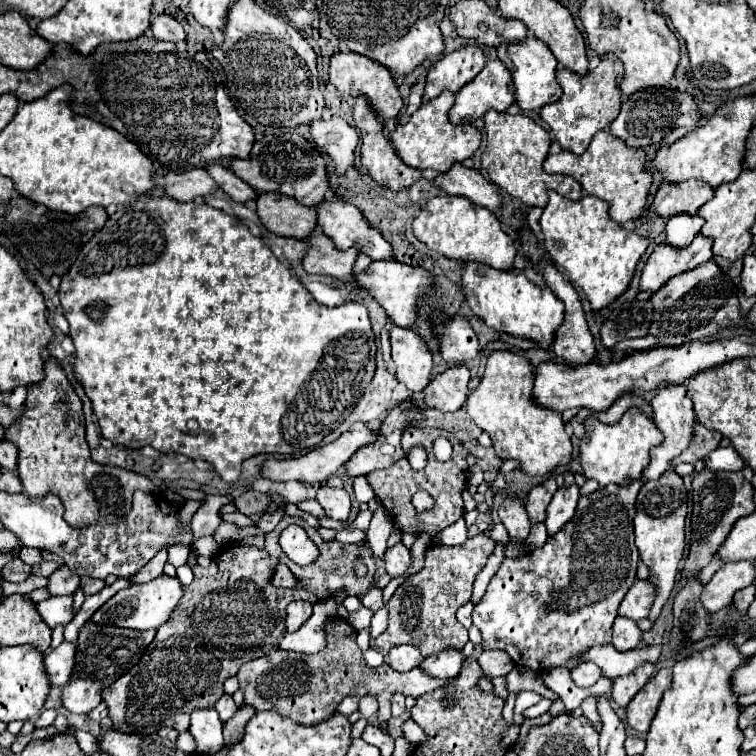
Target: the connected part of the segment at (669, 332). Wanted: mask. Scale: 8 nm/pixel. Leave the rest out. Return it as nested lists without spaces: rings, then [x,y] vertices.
[[[714,260],[670,278],[670,282],[666,282],[658,292],[652,294],[650,302],[654,304],[654,322],[648,334],[656,336],[660,346],[682,346],[690,340],[718,334],[732,324],[742,324],[736,286]]]

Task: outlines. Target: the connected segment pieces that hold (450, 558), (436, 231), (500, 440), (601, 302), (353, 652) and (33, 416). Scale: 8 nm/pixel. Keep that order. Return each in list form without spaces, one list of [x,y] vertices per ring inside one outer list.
[[[486,534],[468,538],[460,546],[430,546],[426,566],[420,574],[408,576],[388,602],[388,628],[374,640],[378,650],[388,652],[398,644],[414,644],[422,656],[434,656],[446,648],[462,648],[468,630],[456,620],[456,610],[470,600],[472,582],[494,552],[494,540]]]
[[[440,194],[428,200],[428,204],[414,218],[412,230],[420,242],[452,260],[482,262],[498,270],[510,270],[518,254],[514,240],[502,230],[498,218],[482,206],[472,206],[472,202],[462,196]]]
[[[492,352],[480,386],[468,396],[466,408],[476,426],[492,438],[492,446],[502,460],[516,460],[520,464],[520,470],[528,476],[546,476],[558,466],[568,466],[568,462],[572,460],[572,444],[570,436],[564,430],[562,414],[554,414],[552,410],[540,410],[540,406],[534,406],[534,402],[530,402],[532,386],[534,366],[524,356],[518,356],[514,352]]]
[[[556,192],[548,196],[548,206],[540,218],[546,236],[546,252],[554,264],[568,274],[570,282],[584,290],[592,310],[602,310],[630,286],[636,264],[648,248],[648,240],[610,220],[608,202],[600,198],[586,194],[574,202]]]
[[[333,618],[326,623],[326,647],[318,654],[282,654],[274,650],[254,662],[242,666],[236,674],[240,688],[244,690],[244,704],[252,706],[256,712],[276,710],[280,716],[294,720],[302,726],[312,726],[334,714],[336,706],[346,696],[374,696],[378,700],[378,722],[384,732],[388,732],[390,720],[390,698],[394,692],[406,696],[422,696],[434,688],[446,686],[450,680],[426,678],[422,670],[396,672],[390,666],[368,668],[362,650],[356,644],[356,630],[342,618]]]
[[[48,356],[44,360],[44,374],[46,378],[40,384],[34,384],[28,388],[28,396],[24,402],[24,412],[18,420],[12,422],[10,428],[6,428],[6,440],[10,440],[12,444],[18,446],[18,476],[22,480],[24,492],[32,498],[36,496],[44,496],[48,492],[56,494],[64,508],[66,508],[66,522],[70,526],[88,526],[92,522],[118,522],[122,520],[128,510],[130,510],[130,502],[132,502],[132,494],[136,490],[142,492],[156,492],[156,484],[152,484],[146,476],[124,470],[124,468],[110,468],[110,466],[102,466],[96,464],[90,458],[90,448],[86,444],[84,438],[84,414],[82,414],[82,402],[76,396],[74,388],[70,386],[66,374],[62,372],[58,360],[54,356]]]

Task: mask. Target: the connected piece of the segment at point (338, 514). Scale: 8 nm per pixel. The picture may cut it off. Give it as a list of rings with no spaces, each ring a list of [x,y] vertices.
[[[320,486],[316,500],[320,502],[320,506],[324,508],[328,518],[346,520],[348,514],[350,514],[350,496],[344,488],[336,490],[336,488],[330,488],[330,486]]]

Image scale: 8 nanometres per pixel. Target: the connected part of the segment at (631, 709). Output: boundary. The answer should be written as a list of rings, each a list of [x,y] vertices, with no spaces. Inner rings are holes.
[[[662,668],[658,674],[652,676],[652,680],[634,696],[630,706],[626,708],[626,720],[636,732],[648,732],[650,722],[656,714],[656,708],[660,704],[662,694],[670,688],[672,682],[672,670]]]

